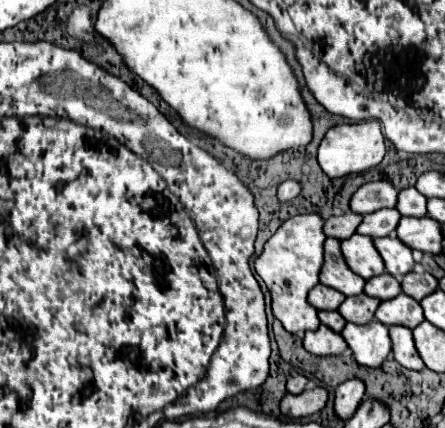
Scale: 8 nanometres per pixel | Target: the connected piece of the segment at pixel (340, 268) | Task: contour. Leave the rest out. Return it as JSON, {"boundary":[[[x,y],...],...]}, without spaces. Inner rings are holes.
{"boundary":[[[326,238],[324,242],[324,266],[320,270],[320,284],[330,286],[344,296],[356,296],[364,288],[364,280],[356,276],[340,256],[340,240]]]}

